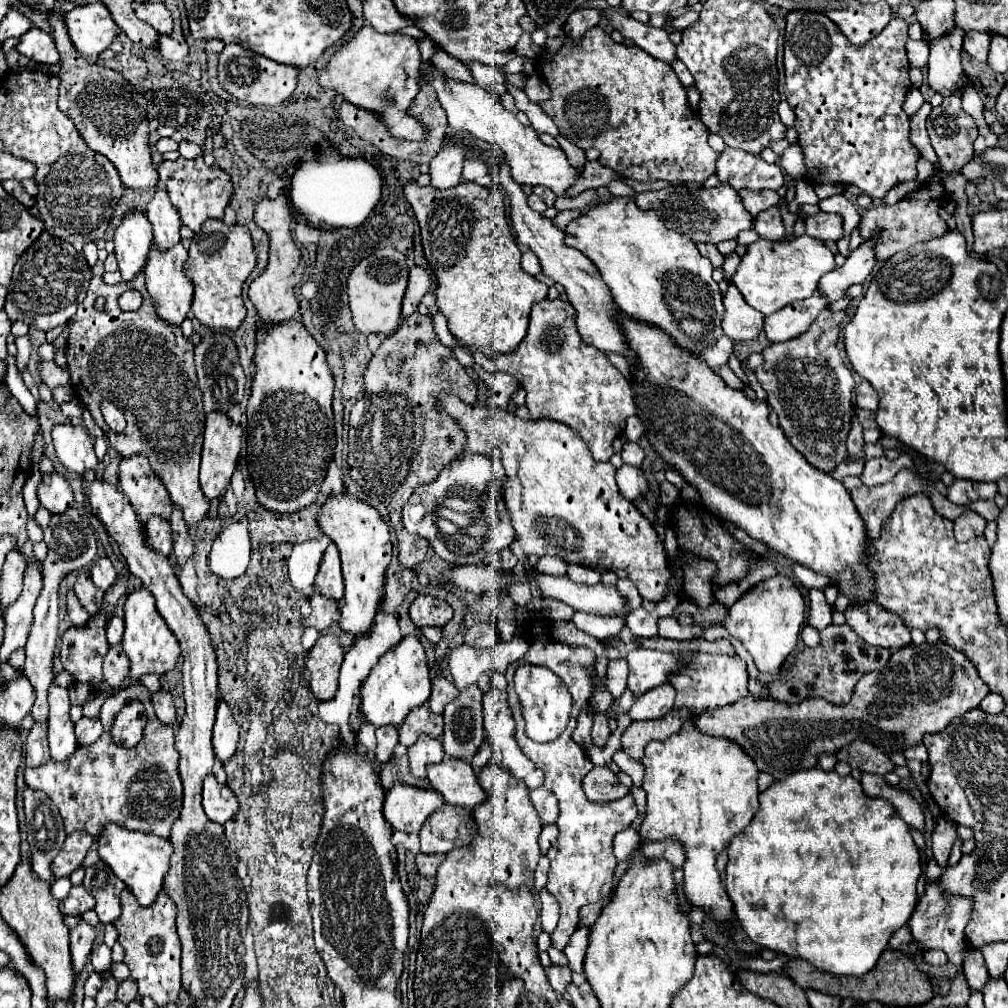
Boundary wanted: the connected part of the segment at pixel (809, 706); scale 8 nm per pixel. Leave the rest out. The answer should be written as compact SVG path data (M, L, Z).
M923 643L923 645L901 647L901 651L893 651L889 663L883 669L863 675L855 687L853 699L847 705L837 707L833 703L827 703L825 699L819 699L819 697L803 699L799 703L743 697L727 707L715 707L713 711L703 711L699 715L693 715L689 709L673 709L661 719L633 721L631 727L621 737L621 745L623 745L623 751L631 759L641 761L645 755L645 745L649 741L665 741L671 735L677 735L685 723L693 723L693 727L705 735L725 737L725 739L737 743L755 761L759 771L767 771L775 779L785 779L785 775L815 767L819 753L835 753L853 741L873 743L885 755L903 753L905 749L921 743L925 733L939 733L955 717L961 717L963 713L971 711L973 707L979 707L981 699L987 693L989 693L989 687L985 687L985 683L981 681L981 677L977 675L975 667L969 663L969 659L965 659L965 655L953 651L953 647L945 647L943 643Z

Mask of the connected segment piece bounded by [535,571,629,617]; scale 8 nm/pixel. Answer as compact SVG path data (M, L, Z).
M535 573L535 583L539 591L549 597L571 605L575 611L585 611L593 615L613 617L613 615L627 615L627 603L619 595L617 587L605 587L603 583L597 585L577 585L567 575L543 575Z

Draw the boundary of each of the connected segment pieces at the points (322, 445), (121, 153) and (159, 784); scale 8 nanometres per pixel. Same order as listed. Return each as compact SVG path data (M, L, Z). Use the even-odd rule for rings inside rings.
M291 319L273 331L263 331L263 339L255 349L255 377L247 405L247 469L257 491L257 501L273 513L297 513L311 507L321 491L327 467L335 453L333 425L333 375L325 361L325 351L309 335L303 321Z
M59 13L49 15L55 45L61 55L59 71L59 109L75 123L81 139L89 149L105 155L123 181L123 187L135 191L149 191L159 185L157 169L153 167L149 145L147 145L147 99L117 71L97 67L71 47L65 23Z
M131 683L119 693L107 697L99 719L105 727L105 733L93 745L79 747L69 763L47 761L35 769L27 769L25 783L45 791L53 799L65 821L67 833L85 831L97 839L105 825L117 823L129 831L141 831L167 839L169 829L177 821L183 803L181 777L177 775L179 755L173 745L175 729L161 727L161 723L157 723L151 705L151 693L141 683ZM127 699L139 699L145 705L145 711L149 711L143 739L133 749L117 747L113 739L109 739L109 727Z

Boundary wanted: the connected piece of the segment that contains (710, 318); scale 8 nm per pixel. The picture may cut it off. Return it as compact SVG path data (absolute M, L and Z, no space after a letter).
M611 197L585 209L581 217L577 217L565 227L565 245L581 251L593 261L603 281L607 283L615 305L623 313L661 327L677 341L679 347L699 353L699 349L707 347L723 335L721 315L725 307L721 301L719 285L711 277L713 265L709 263L709 259L699 255L695 243L687 235L665 227L665 223L657 217L655 211L641 211L635 205L633 197Z

